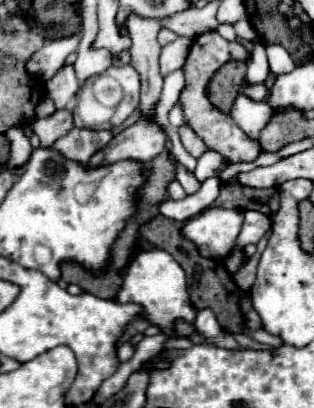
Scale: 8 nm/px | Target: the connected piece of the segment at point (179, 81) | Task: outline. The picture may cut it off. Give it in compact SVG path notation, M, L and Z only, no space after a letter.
M183 68L171 72L169 76L165 76L165 84L163 84L163 92L161 92L161 98L159 98L159 104L157 104L157 120L159 124L165 128L167 136L173 138L177 142L177 132L173 132L173 128L169 126L167 122L167 114L171 110L171 106L179 100L179 94L185 86L185 74L183 74Z

